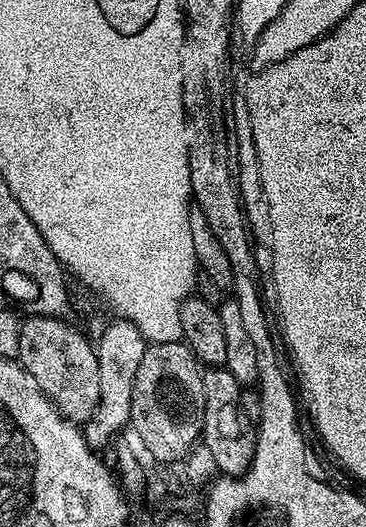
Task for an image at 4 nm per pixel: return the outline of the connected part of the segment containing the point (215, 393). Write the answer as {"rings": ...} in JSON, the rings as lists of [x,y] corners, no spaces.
{"rings":[[[210,368],[203,373],[204,384],[204,420],[202,421],[201,441],[206,442],[219,471],[226,476],[241,476],[250,469],[256,448],[256,426],[248,422],[241,414],[240,396],[243,387],[238,385],[236,376],[224,368]]]}

